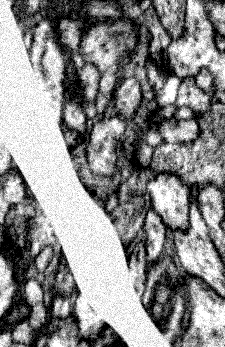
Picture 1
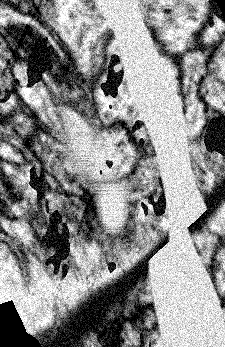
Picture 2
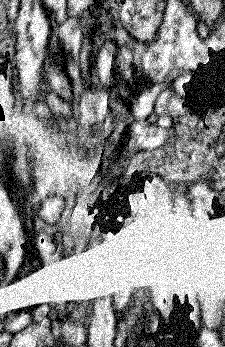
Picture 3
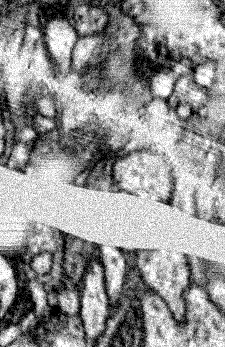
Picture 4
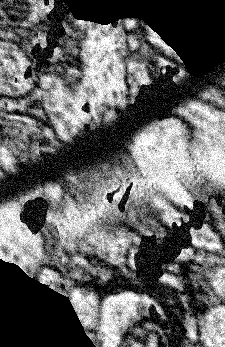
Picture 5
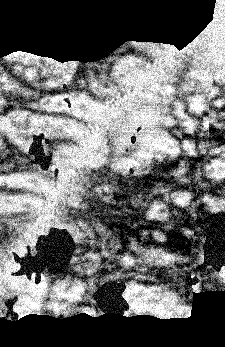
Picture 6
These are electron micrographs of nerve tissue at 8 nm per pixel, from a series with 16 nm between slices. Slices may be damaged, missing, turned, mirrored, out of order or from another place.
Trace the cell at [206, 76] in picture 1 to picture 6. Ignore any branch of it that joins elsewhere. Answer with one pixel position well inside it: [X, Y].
[196, 105]

